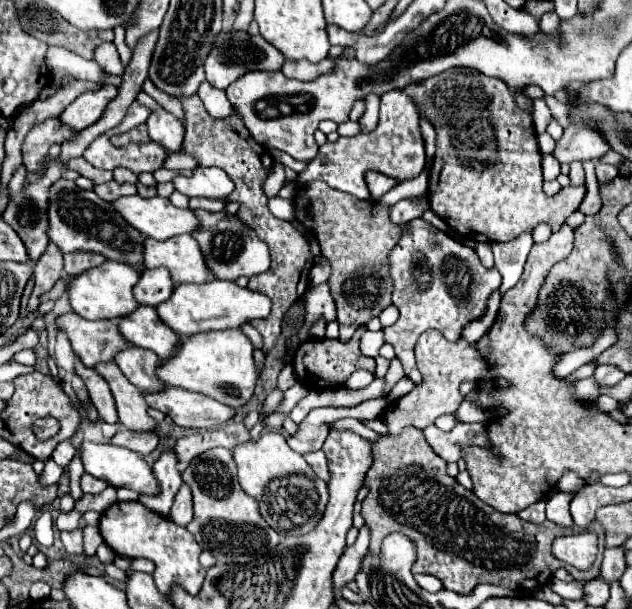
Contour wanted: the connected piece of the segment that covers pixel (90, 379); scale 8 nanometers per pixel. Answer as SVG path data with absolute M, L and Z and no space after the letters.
M80 360L76 362L76 374L84 380L84 384L88 388L88 394L90 394L100 418L104 422L116 424L118 422L118 414L116 414L116 404L114 404L114 398L112 398L108 382L96 370L86 368Z

